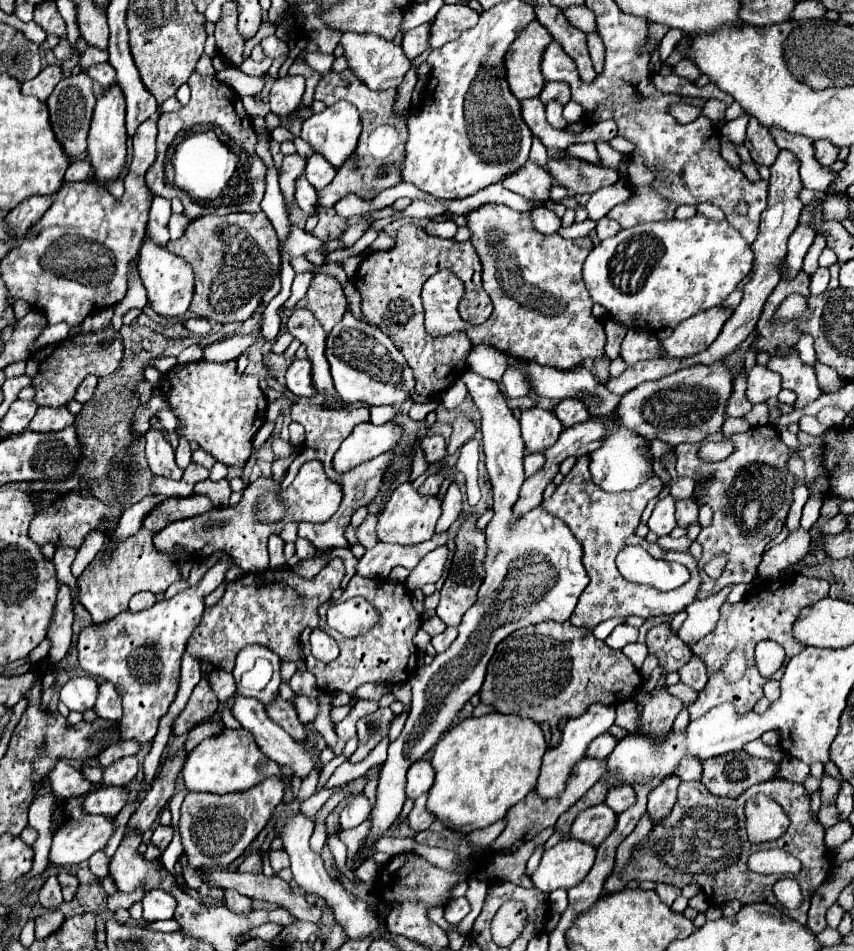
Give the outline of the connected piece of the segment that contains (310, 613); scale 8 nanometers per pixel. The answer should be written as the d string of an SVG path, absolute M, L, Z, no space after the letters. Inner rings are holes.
M335 557L323 571L319 571L311 579L297 577L293 569L267 569L261 573L243 573L235 581L225 581L225 593L213 607L205 607L205 613L201 617L201 623L193 631L187 653L197 661L207 661L215 669L233 671L237 653L249 645L259 643L275 651L281 661L301 663L301 647L299 647L299 635L305 627L317 627L319 613L317 609L331 599L331 593L339 589L343 577L345 577L345 565L343 559Z

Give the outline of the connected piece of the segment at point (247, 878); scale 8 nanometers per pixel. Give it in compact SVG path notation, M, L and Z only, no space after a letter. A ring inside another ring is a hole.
M213 869L213 871L207 871L207 877L211 879L211 883L223 889L233 889L249 899L261 899L261 901L279 905L299 921L319 923L321 919L321 909L309 905L301 893L295 893L293 889L289 889L289 883L283 881L279 875L265 877L263 873L249 875L249 873Z

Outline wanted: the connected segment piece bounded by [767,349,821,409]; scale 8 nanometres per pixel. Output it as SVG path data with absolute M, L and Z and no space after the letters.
M791 349L787 357L773 357L767 367L781 375L783 387L797 393L795 409L805 409L809 403L813 403L821 395L815 369L809 365L803 365L795 349Z

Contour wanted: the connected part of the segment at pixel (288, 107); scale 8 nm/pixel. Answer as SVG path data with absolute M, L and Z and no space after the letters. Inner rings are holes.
M301 75L279 77L269 95L269 111L275 115L289 115L297 111L305 91L305 79Z

